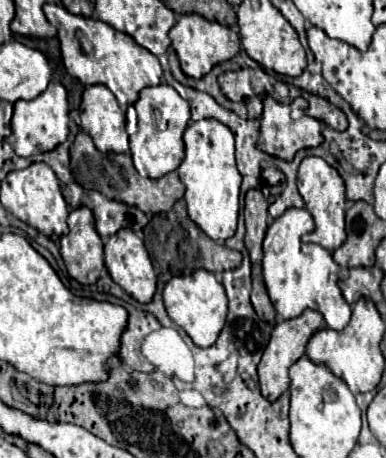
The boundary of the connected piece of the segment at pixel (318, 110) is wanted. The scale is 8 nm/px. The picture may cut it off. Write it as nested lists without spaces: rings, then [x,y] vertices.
[[[300,91],[300,95],[310,103],[310,107],[308,107],[308,115],[310,117],[318,119],[324,125],[330,125],[336,131],[344,131],[348,127],[346,115],[338,107],[334,107],[332,103],[328,103],[324,97],[312,95],[308,91]]]

